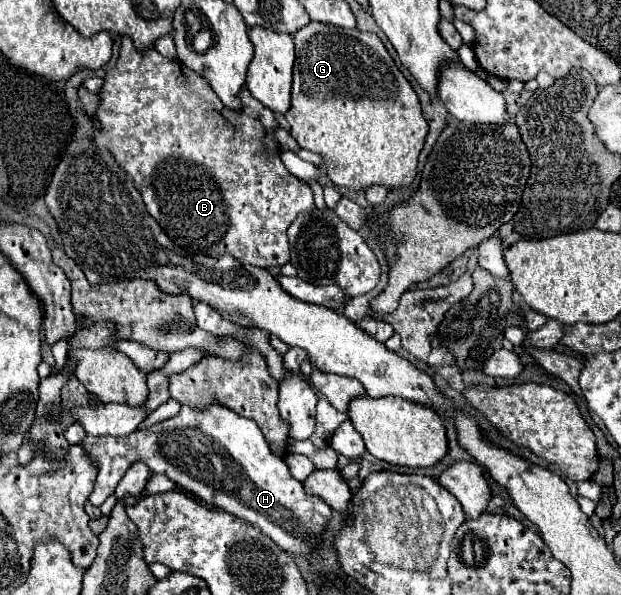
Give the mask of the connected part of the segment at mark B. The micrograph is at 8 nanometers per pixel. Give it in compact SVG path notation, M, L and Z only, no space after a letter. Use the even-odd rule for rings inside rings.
M123 36L121 50L119 50L119 60L117 60L115 68L105 74L105 82L103 82L101 90L97 92L97 98L99 98L99 106L97 106L97 112L91 116L91 120L99 122L101 128L93 130L95 144L99 148L105 148L107 152L111 152L111 156L115 158L115 162L127 172L127 176L133 180L135 188L141 192L143 202L147 206L147 212L157 220L157 224L163 228L163 232L173 240L173 244L179 250L183 250L185 254L205 254L209 258L221 258L221 256L229 254L239 264L253 264L253 266L261 266L261 268L283 266L283 264L289 262L287 228L293 224L293 220L301 212L309 212L313 208L313 190L303 180L291 176L287 172L287 168L283 166L283 162L281 162L281 148L279 148L279 142L275 138L279 122L275 120L275 116L273 116L271 110L267 110L263 104L259 104L259 100L255 100L249 94L249 90L247 90L245 84L243 84L243 88L241 88L241 92L237 96L241 100L241 104L243 104L241 110L231 110L231 108L227 108L219 100L219 96L211 90L211 84L199 72L187 68L179 60L165 58L155 48L137 50L137 46L131 42L131 38Z

